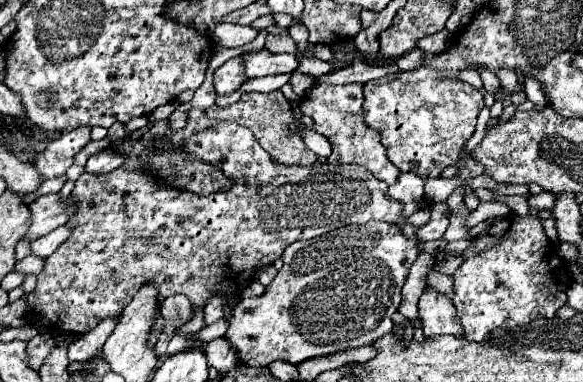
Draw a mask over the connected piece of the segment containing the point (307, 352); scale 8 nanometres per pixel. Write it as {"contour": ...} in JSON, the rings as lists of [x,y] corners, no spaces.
{"contour":[[[369,220],[361,226],[343,226],[339,230],[333,230],[329,234],[323,234],[319,238],[313,240],[301,240],[301,242],[293,242],[291,246],[285,248],[283,252],[283,268],[277,272],[277,276],[271,280],[271,284],[265,288],[263,296],[257,298],[245,298],[241,302],[237,302],[237,306],[233,308],[233,318],[229,320],[229,328],[225,334],[225,340],[231,342],[237,350],[238,357],[243,360],[243,364],[247,366],[269,366],[275,360],[285,360],[289,364],[299,364],[307,358],[315,358],[315,356],[329,356],[335,352],[343,352],[349,348],[357,348],[357,346],[367,346],[369,342],[373,342],[373,338],[379,338],[381,334],[387,334],[393,330],[393,320],[391,316],[397,312],[397,306],[401,302],[401,288],[407,280],[409,268],[411,264],[417,260],[419,256],[419,246],[415,240],[407,238],[401,232],[401,226],[393,226],[391,222],[379,222],[379,220]]]}

